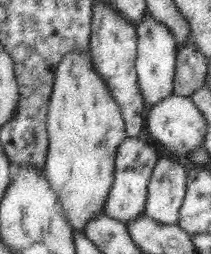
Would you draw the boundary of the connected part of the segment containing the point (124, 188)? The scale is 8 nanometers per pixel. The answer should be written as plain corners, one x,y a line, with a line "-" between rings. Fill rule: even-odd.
128,137
121,142
115,156
113,184
105,200
104,212
107,216
126,224
127,221
132,221
144,213
148,183
161,152
157,144
147,144
140,138

